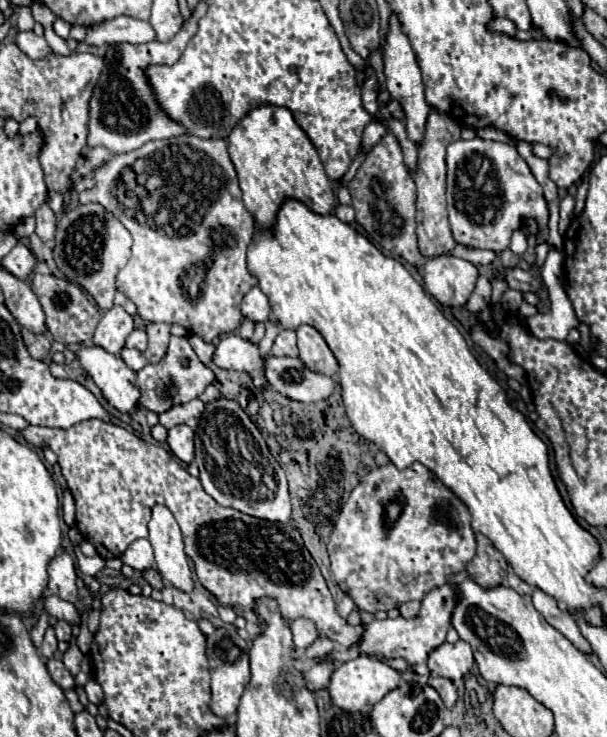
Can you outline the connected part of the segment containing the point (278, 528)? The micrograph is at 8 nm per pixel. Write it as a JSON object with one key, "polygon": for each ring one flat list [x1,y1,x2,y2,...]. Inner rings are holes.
{"polygon":[[87,420,79,422,67,430,63,428,43,428,43,426,27,426,21,430,21,436,37,448,51,448,57,454,57,462,61,466,61,474,67,480,67,486,75,498,77,506,77,522,75,526,83,534,87,542,91,542,97,550,97,554,103,560,119,558,127,546,137,538,147,538,147,522,151,520,151,508,155,504,167,506,177,524,183,532,185,542,185,554,193,560,195,572,199,582,205,590,209,590,219,604,233,606,237,610,255,610,259,598,273,598,279,606,279,612,285,622,291,622,295,618,309,618,315,622,317,630,323,632,329,640,341,644,341,648,349,648,355,644,363,632,363,626,351,626,347,620,343,620,337,610,335,602,331,598,331,592,325,584,325,578,319,572,319,566,315,564,313,556,305,548,301,534,297,528,291,528,289,524,269,522,261,518,247,516,235,508,219,506,201,486,199,478,191,476,165,448,153,446,135,434,127,432,121,426,105,424,101,420]]}

